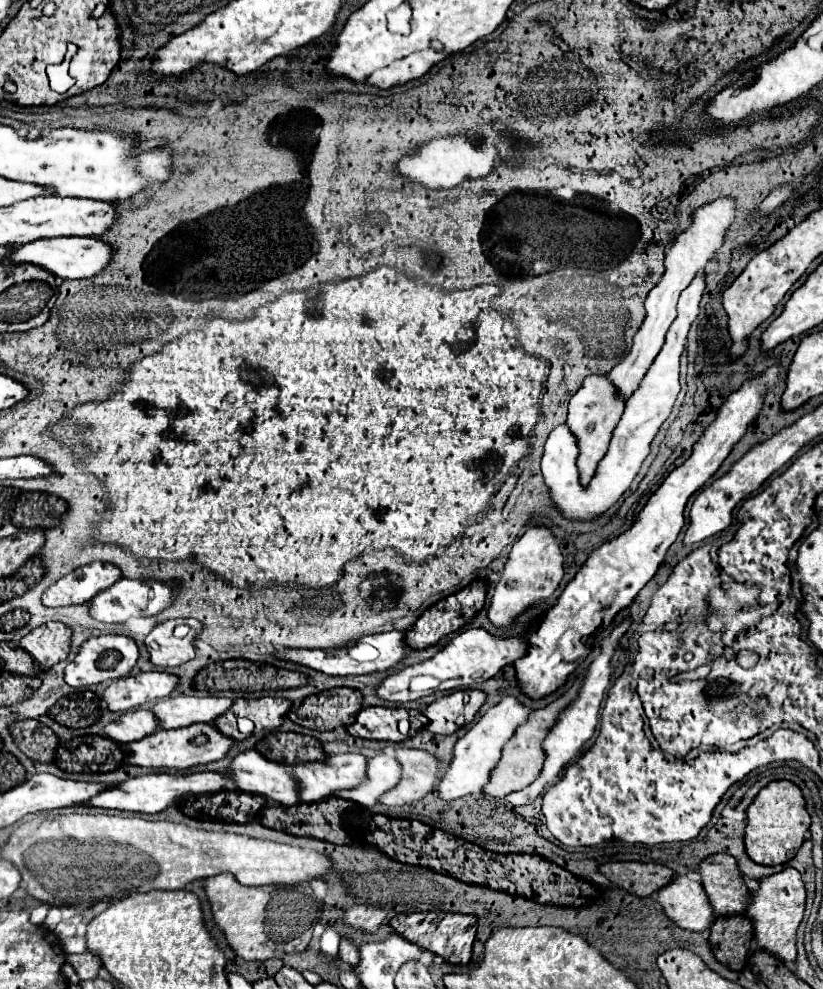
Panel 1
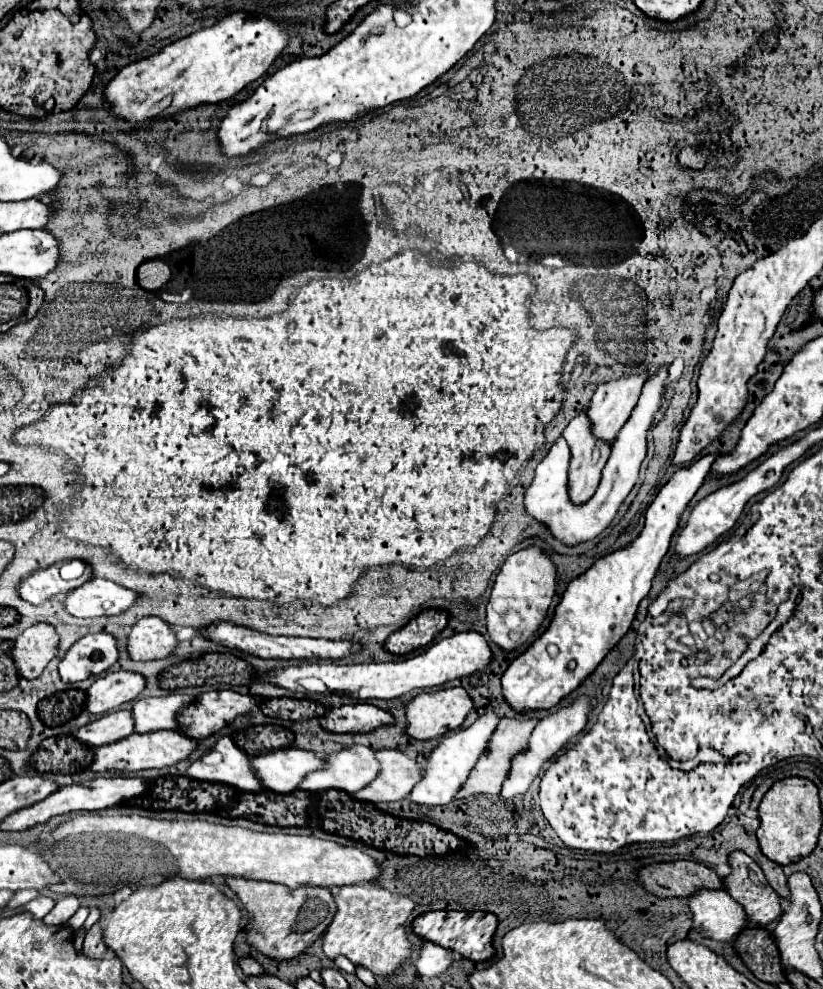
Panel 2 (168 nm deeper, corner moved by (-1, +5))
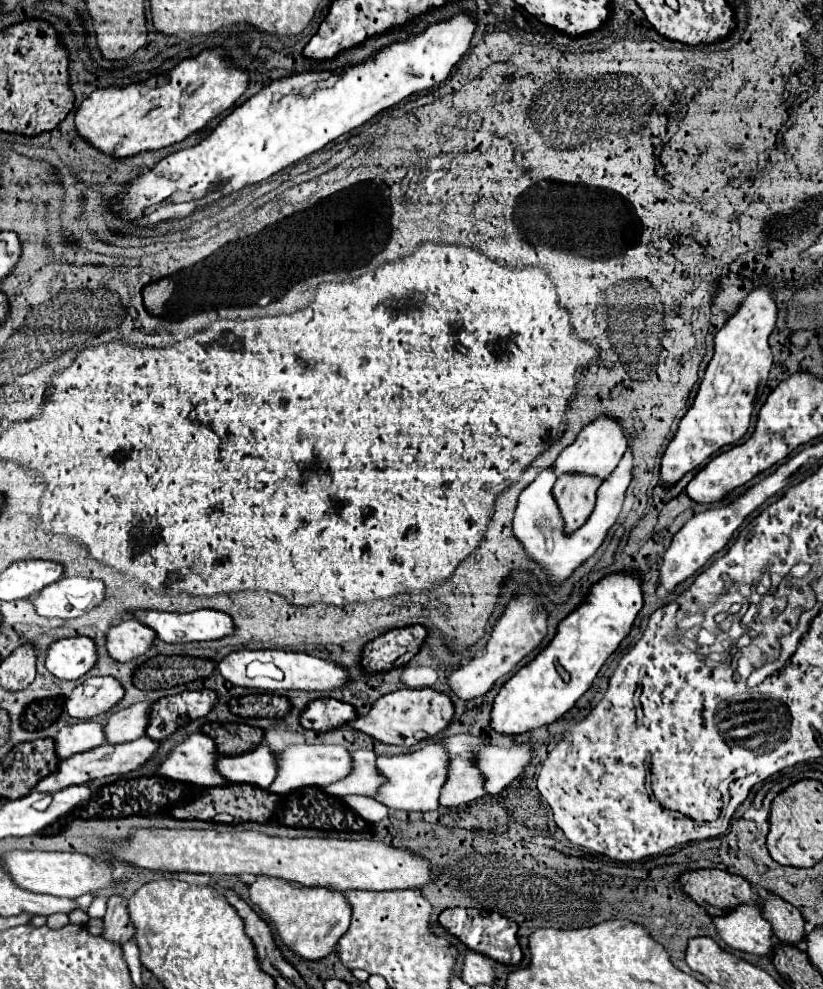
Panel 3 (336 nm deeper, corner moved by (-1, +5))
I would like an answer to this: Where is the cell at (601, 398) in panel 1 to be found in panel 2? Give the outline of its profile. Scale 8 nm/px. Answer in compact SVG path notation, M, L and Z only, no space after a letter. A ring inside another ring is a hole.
M585 411L579 417L571 419L563 437L571 447L569 483L567 483L569 499L575 505L583 505L593 497L611 449L607 445L601 445L589 433L589 419L585 419Z

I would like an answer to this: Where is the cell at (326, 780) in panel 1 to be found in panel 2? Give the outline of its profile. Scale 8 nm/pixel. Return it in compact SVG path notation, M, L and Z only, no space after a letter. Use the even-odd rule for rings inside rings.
M277 749L265 755L249 757L255 777L265 789L275 793L295 791L307 773L325 765L323 755L301 749Z

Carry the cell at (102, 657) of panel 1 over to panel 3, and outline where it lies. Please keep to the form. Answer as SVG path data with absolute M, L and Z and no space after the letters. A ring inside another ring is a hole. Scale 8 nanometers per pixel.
M89 637L59 639L47 653L47 669L65 681L73 681L91 671L97 663L97 645Z

